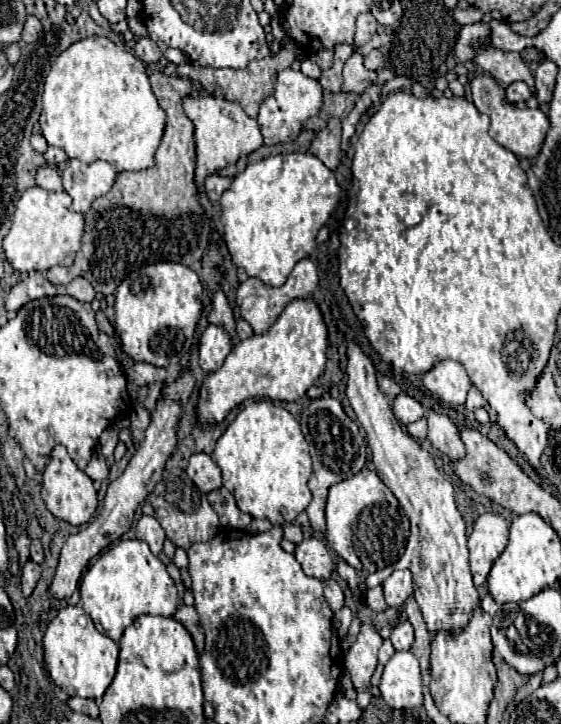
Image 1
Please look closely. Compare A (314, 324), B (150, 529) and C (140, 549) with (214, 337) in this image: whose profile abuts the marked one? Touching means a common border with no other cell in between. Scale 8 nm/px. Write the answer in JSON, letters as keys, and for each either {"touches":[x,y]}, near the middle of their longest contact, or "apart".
{"A":{"touches":[223,362]},"B":"apart","C":"apart"}

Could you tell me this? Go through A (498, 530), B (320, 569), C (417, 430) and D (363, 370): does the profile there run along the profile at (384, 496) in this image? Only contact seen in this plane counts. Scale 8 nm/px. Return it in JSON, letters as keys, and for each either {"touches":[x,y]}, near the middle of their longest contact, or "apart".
{"A":"apart","B":{"touches":[329,547]},"C":"apart","D":{"touches":[391,491]}}

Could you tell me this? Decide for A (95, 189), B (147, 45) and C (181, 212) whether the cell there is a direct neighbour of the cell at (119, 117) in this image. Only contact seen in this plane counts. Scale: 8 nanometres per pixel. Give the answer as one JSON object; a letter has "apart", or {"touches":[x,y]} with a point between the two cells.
{"A":{"touches":[95,160]},"B":{"touches":[139,58]},"C":{"touches":[163,132]}}

